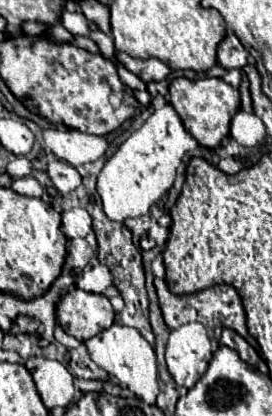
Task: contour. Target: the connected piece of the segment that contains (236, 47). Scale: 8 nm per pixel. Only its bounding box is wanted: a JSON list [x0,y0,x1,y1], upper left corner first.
[217,30,247,70]

